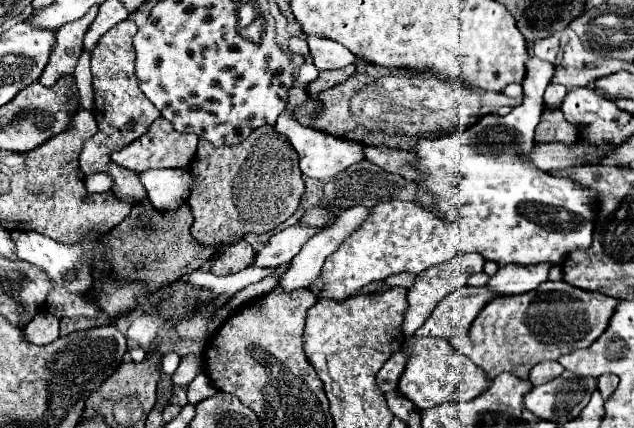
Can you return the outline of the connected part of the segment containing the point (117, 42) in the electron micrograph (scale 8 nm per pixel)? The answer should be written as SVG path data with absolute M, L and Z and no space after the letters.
M126 19L114 25L108 33L104 33L92 51L92 87L94 87L94 99L96 99L92 113L98 121L98 133L84 143L84 149L80 153L82 173L84 175L92 175L92 173L110 175L114 181L112 193L116 195L116 199L126 201L130 205L136 205L138 201L146 199L144 187L136 171L118 167L116 163L112 163L110 155L114 151L124 149L138 137L142 137L148 131L150 123L160 117L160 111L140 91L138 79L134 75L134 59L136 59L134 45L132 45L134 35L136 35L136 23L132 19Z

